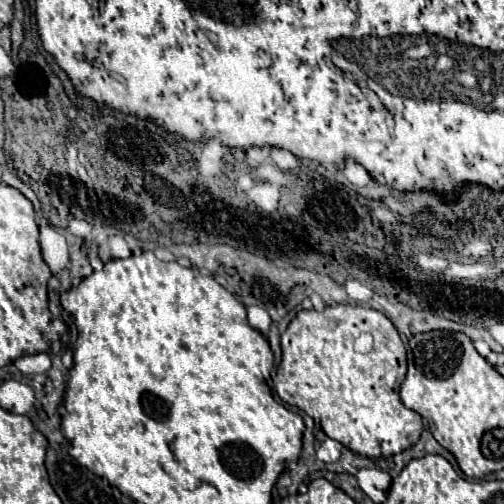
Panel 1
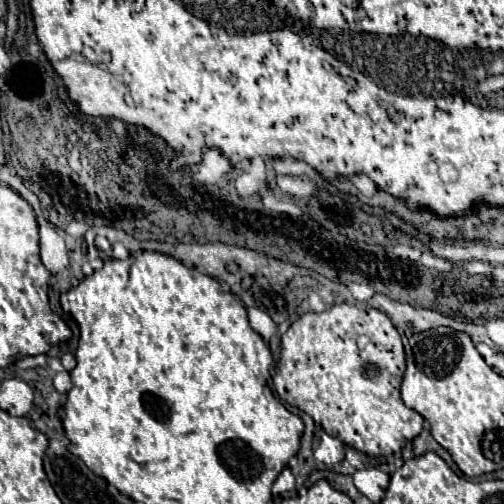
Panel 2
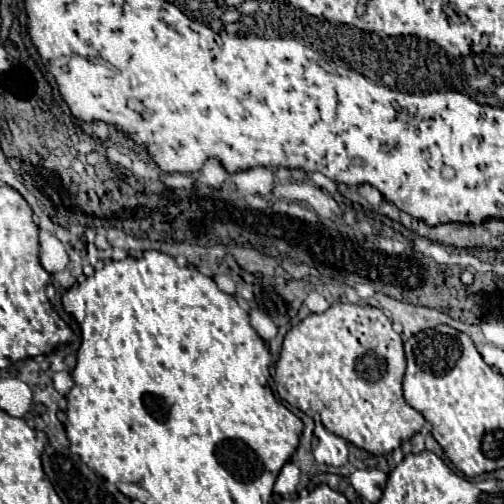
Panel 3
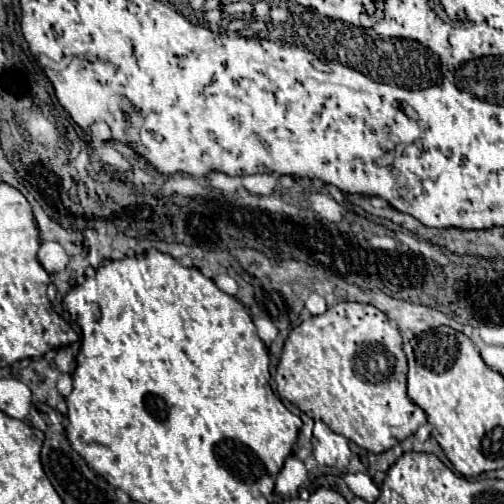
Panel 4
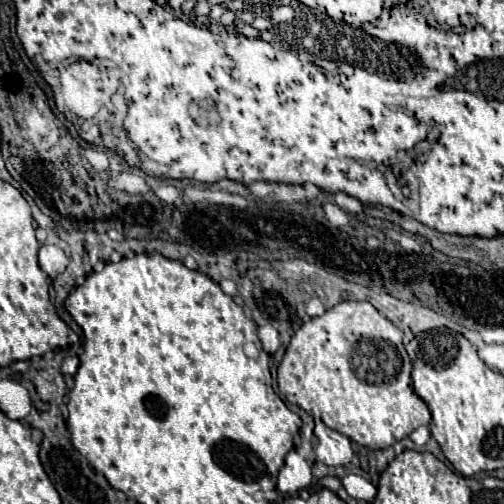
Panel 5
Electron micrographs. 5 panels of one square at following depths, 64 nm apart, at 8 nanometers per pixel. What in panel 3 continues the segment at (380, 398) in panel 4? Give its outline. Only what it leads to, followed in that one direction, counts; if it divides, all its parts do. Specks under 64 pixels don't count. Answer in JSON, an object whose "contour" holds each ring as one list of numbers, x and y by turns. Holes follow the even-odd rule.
{"contour":[[332,304,326,312,310,314,288,330,276,364,274,382,278,396,290,406,320,420,330,432,342,436,346,442,380,456,398,448,398,442,410,440,426,424,424,416,404,400,404,372,406,358,402,338,382,310,358,304]]}

